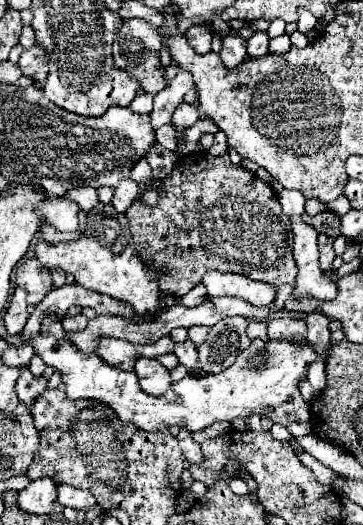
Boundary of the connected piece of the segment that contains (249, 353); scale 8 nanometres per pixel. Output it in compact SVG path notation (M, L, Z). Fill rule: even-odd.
M38 335L30 341L34 353L44 359L46 365L62 371L62 381L66 385L68 399L96 399L110 405L124 423L132 423L144 431L164 429L172 425L186 427L188 431L198 431L214 421L232 421L236 417L252 417L252 415L266 415L270 421L280 423L290 431L296 423L294 417L298 415L294 403L302 403L298 383L306 379L308 365L312 361L322 361L332 353L332 347L324 351L316 351L308 345L306 339L298 341L262 341L252 339L250 347L244 349L236 361L216 373L206 377L186 375L182 381L174 383L174 391L178 395L176 403L170 403L162 397L150 397L142 393L138 385L138 377L132 371L122 371L106 365L98 355L82 355L70 341L54 339L52 335Z

